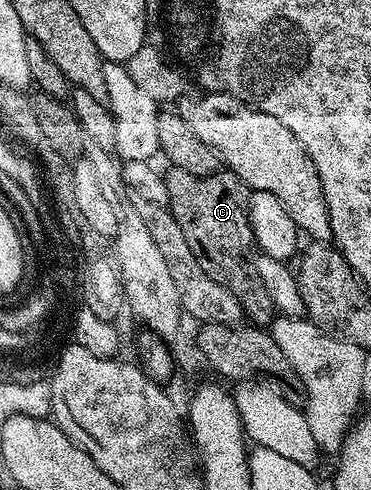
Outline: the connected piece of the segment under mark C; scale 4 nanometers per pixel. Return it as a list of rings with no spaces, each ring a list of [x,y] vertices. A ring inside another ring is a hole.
[[[173,167],[167,170],[164,176],[170,200],[169,211],[176,219],[180,231],[184,231],[184,239],[188,247],[192,247],[192,255],[196,255],[200,267],[204,267],[204,271],[208,271],[208,275],[212,275],[212,279],[216,279],[220,287],[236,295],[236,303],[240,303],[245,320],[251,326],[269,326],[276,316],[276,310],[272,299],[268,299],[268,291],[264,288],[264,283],[260,283],[260,275],[256,273],[255,254],[250,253],[250,249],[255,248],[254,232],[250,226],[251,190],[235,173],[229,171],[219,171],[207,177],[201,177],[200,175],[188,175],[188,171],[180,171]]]

